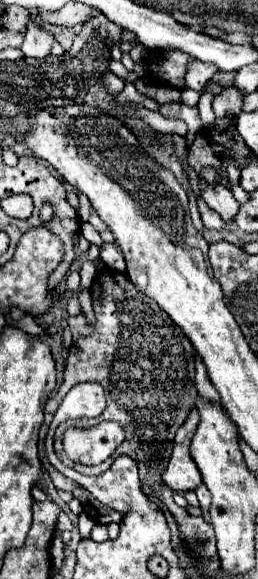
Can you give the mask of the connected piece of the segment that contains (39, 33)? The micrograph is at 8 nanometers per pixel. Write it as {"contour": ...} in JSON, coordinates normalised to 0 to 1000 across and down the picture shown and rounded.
{"contour":[[[116,40],[109,54],[101,54],[101,64],[93,64],[93,74],[85,74],[78,85],[85,85],[93,98],[171,102],[171,98],[194,95],[202,74],[209,74],[209,64],[178,54],[178,47]]]}

